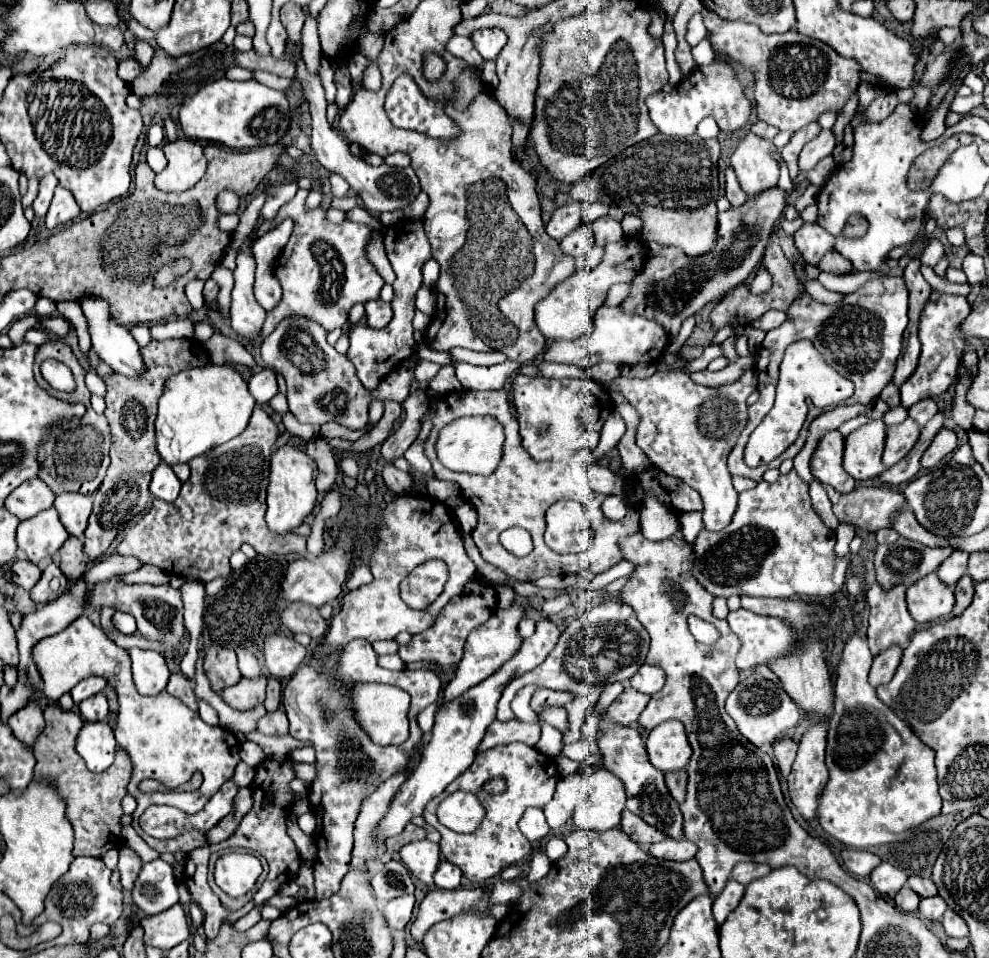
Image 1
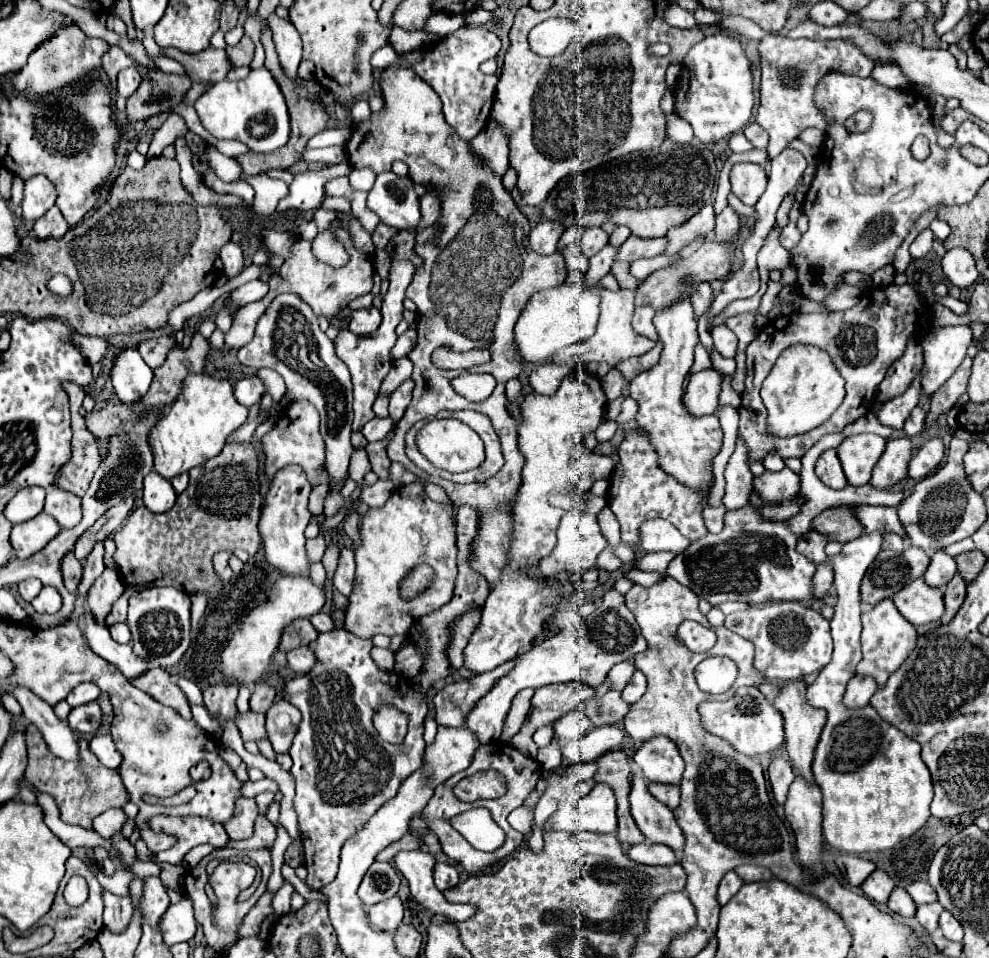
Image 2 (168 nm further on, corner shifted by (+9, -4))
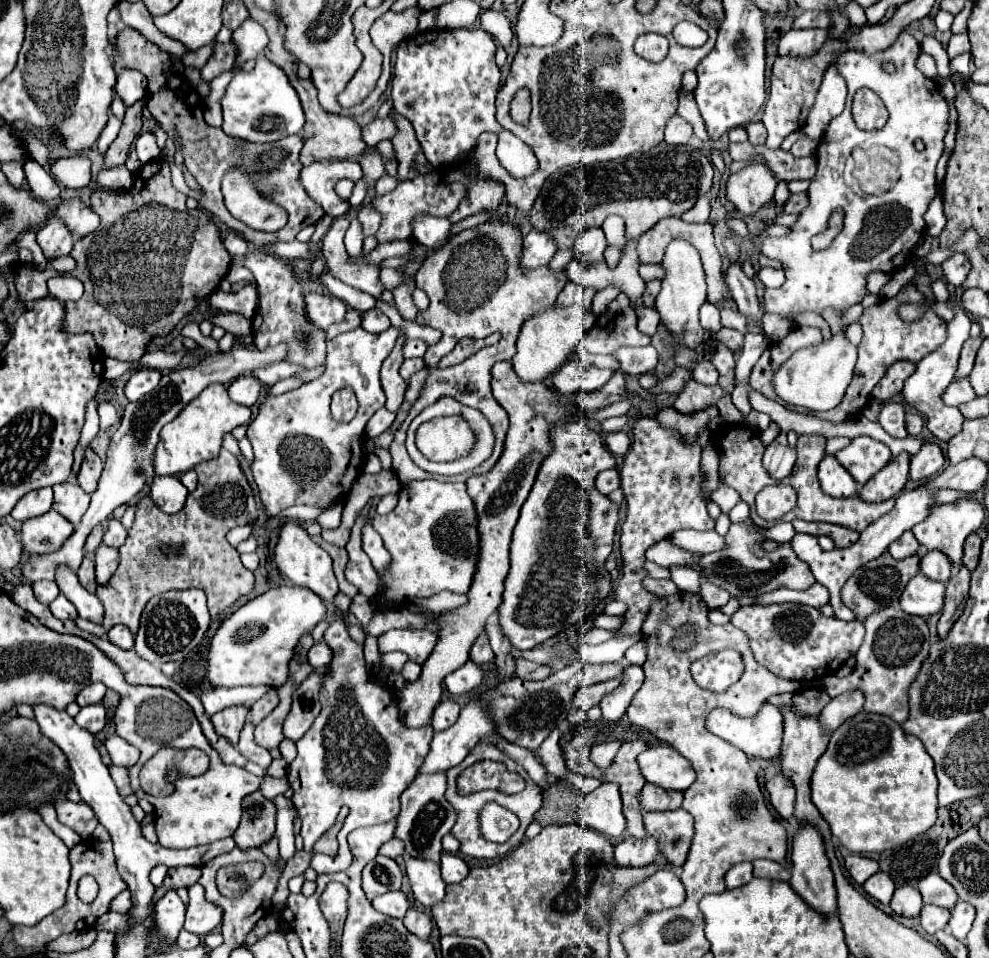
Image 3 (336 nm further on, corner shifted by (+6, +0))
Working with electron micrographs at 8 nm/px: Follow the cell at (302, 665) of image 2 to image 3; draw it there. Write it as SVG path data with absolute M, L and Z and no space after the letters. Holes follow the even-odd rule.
M323 641L321 643L315 643L309 653L307 653L307 659L309 659L309 665L315 667L315 669L323 669L329 665L329 661L333 659L333 651L329 649L329 645L325 645Z

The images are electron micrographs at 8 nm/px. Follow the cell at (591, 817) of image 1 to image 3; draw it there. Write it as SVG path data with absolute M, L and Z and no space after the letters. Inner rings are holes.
M601 783L593 793L583 795L577 805L577 817L583 825L605 837L621 837L625 817L621 813L619 785Z

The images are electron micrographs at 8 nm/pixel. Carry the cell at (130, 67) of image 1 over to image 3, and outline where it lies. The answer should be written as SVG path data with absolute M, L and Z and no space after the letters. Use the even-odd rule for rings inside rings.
M123 69L117 75L115 91L121 95L125 105L133 105L135 101L143 99L147 95L147 77L133 69Z

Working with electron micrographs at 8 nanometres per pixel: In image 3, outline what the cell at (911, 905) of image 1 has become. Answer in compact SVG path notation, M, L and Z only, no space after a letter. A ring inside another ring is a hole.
M903 885L903 887L895 889L895 895L891 899L891 909L897 915L917 917L919 911L921 911L921 907L923 907L923 899L921 899L921 893L917 893L915 887Z

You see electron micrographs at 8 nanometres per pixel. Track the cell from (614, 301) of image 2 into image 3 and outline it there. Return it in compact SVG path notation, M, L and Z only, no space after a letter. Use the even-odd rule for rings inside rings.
M619 293L613 301L609 301L605 313L597 319L597 325L585 335L583 345L589 353L615 353L619 347L645 347L651 345L651 337L637 331L637 315L631 309L629 297Z

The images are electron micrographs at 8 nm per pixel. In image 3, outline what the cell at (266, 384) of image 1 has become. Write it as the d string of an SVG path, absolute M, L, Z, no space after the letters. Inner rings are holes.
M243 375L243 377L237 377L231 385L229 385L229 397L235 401L235 403L241 403L241 405L255 405L255 401L259 399L261 395L261 381L251 377L251 375Z

